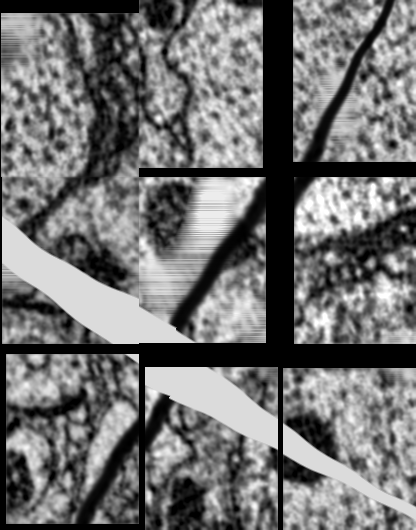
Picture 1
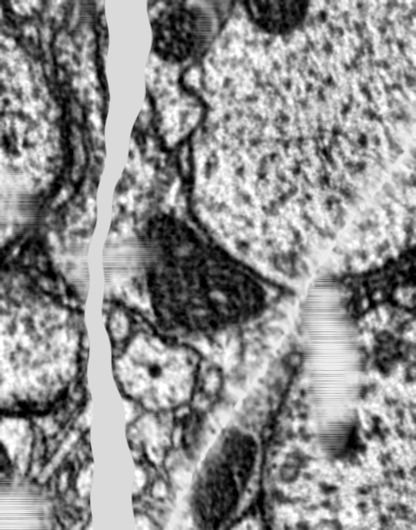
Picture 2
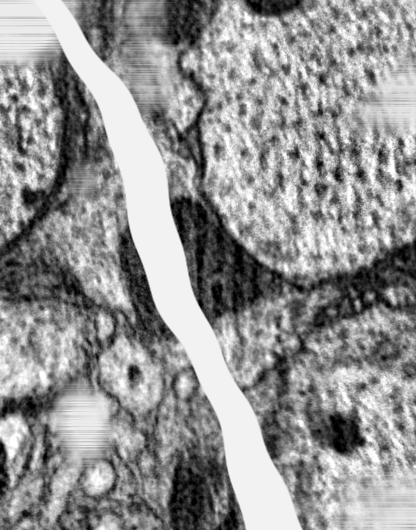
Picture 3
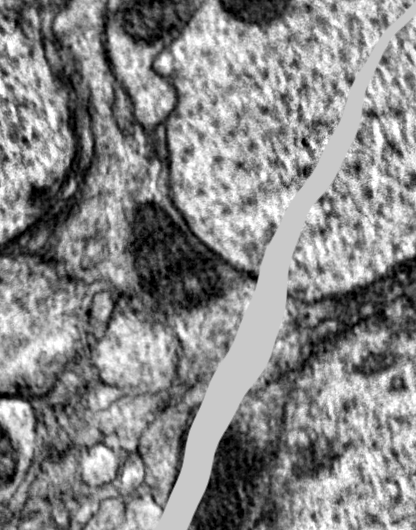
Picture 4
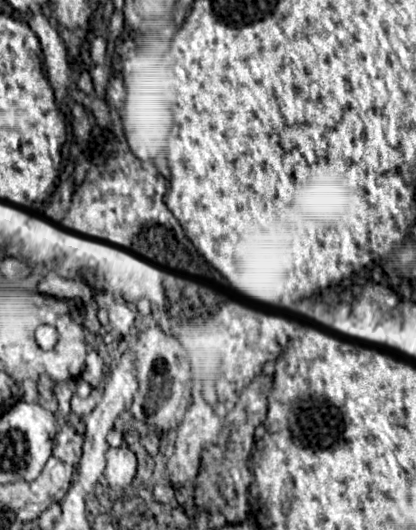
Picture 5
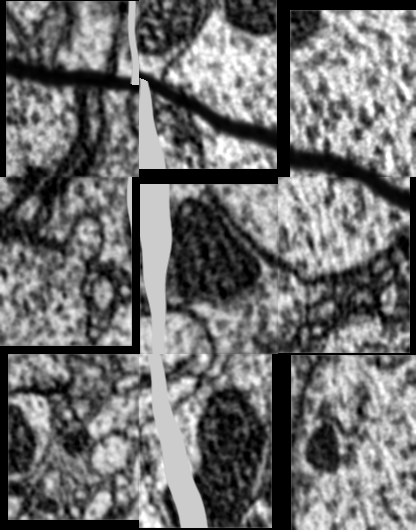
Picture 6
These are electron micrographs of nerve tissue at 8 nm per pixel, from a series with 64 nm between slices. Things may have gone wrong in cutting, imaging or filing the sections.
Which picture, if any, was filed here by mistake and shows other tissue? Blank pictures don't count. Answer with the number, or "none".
none

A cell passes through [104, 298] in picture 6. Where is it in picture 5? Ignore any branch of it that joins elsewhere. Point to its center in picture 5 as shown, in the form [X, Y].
[122, 321]

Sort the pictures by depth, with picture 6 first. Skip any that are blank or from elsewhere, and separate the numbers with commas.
6, 4, 2, 3, 1, 5

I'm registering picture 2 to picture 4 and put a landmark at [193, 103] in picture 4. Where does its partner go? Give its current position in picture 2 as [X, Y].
[220, 117]

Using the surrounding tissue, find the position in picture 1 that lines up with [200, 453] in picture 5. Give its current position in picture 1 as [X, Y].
[175, 476]

